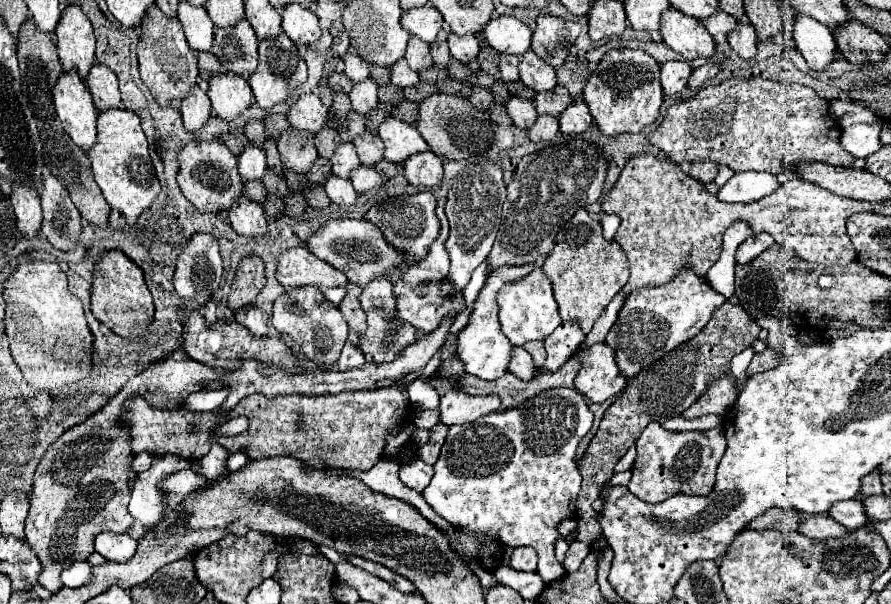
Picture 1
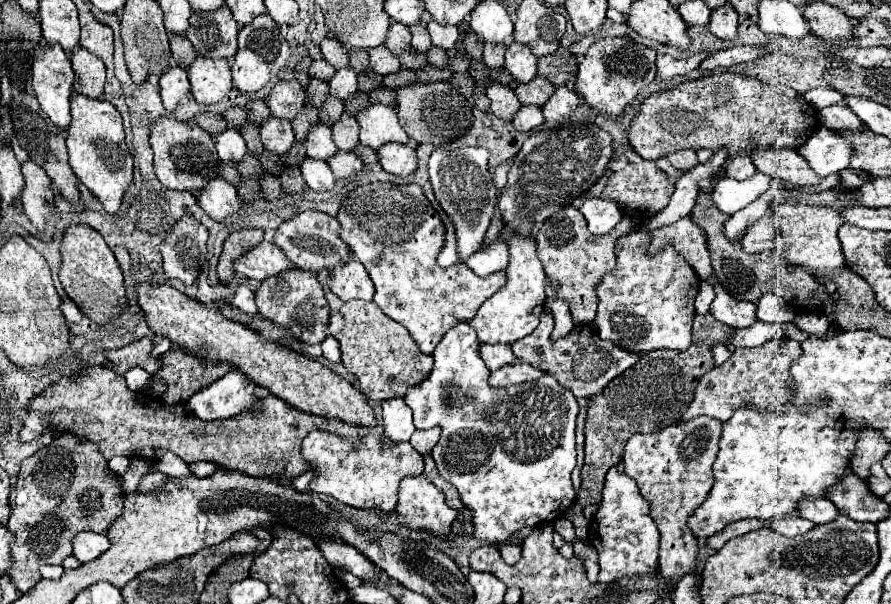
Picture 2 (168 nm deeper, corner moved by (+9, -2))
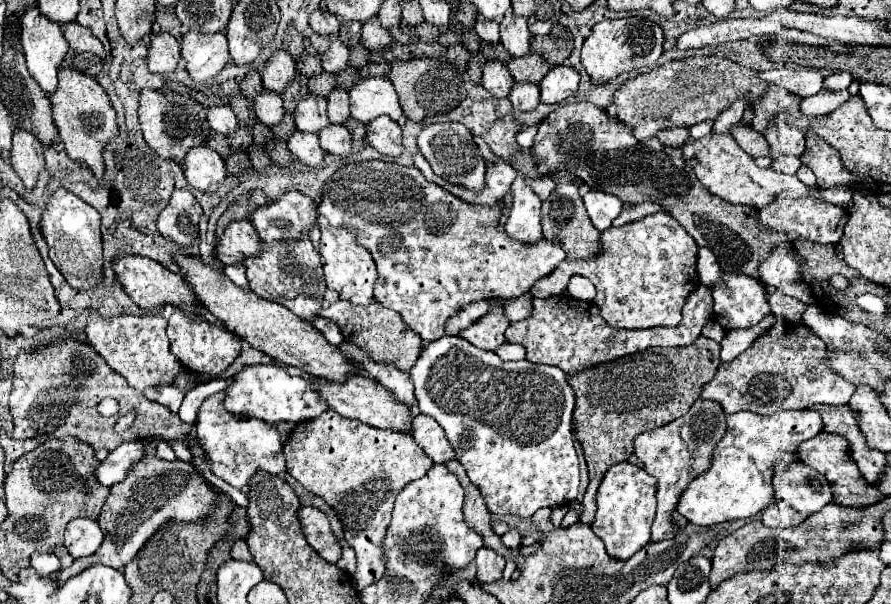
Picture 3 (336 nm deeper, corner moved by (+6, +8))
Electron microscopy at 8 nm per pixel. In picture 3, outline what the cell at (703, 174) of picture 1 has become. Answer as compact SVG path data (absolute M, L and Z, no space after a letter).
M685 126L683 128L669 128L669 130L657 132L657 138L661 140L663 146L681 148L681 144L685 144L689 140L689 130Z

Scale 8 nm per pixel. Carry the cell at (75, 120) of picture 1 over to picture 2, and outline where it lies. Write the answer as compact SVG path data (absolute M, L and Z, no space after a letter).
M40 44L36 48L36 56L34 56L34 64L32 64L32 86L38 96L40 108L62 130L68 130L68 126L72 122L72 114L70 114L70 98L74 92L72 84L74 84L74 70L70 66L70 58L66 56L66 52L60 46L50 48L50 46Z

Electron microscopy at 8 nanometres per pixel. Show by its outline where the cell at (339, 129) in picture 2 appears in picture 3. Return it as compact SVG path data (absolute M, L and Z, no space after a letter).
M333 88L327 96L327 116L333 124L343 124L349 114L349 96L341 88Z

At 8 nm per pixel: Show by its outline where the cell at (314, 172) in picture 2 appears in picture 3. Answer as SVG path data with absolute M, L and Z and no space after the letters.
M295 130L289 140L287 140L287 148L291 150L291 154L301 160L307 166L319 166L323 164L323 148L317 144L317 134L309 134L309 132L299 132Z

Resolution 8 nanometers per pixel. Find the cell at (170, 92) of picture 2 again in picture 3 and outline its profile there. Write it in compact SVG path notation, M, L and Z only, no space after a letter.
M151 32L147 44L147 60L149 60L149 70L165 74L175 70L181 60L179 42L169 32Z

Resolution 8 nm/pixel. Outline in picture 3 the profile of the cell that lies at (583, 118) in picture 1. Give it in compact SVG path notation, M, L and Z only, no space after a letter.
M557 64L539 82L541 102L559 104L569 96L573 96L577 92L577 86L579 86L579 72L573 66Z

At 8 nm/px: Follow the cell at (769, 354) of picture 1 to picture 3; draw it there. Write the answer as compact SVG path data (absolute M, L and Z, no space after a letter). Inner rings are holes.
M779 320L779 324L759 336L755 344L731 364L721 364L715 378L703 388L701 398L719 402L725 414L749 410L763 416L779 410L803 410L811 404L847 404L855 386L827 366L825 348L825 342L819 336L813 336L813 332L803 324ZM757 378L759 390L751 392L749 384Z

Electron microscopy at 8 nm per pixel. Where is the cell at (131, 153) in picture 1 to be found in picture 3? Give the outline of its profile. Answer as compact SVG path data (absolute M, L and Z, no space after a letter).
M59 68L59 84L55 92L49 96L51 110L53 110L53 122L59 130L59 142L65 146L65 152L71 160L87 164L95 178L101 180L105 164L103 164L103 148L111 136L117 134L117 122L115 122L115 110L109 104L107 94L99 88L95 78L89 78L77 70Z

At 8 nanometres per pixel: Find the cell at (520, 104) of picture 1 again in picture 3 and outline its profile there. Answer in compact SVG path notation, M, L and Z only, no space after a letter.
M491 60L483 66L483 78L481 78L483 88L487 88L495 98L505 98L509 88L513 86L513 76L501 64L499 60Z

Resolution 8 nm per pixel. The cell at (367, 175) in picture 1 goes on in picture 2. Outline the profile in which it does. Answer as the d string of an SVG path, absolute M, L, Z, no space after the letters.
M336 152L334 158L330 158L330 164L328 164L334 172L336 178L352 178L352 176L358 176L362 172L362 160L352 152L352 154L342 154L342 152Z

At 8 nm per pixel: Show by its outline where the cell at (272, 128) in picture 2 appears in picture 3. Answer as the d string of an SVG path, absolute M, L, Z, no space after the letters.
M263 90L253 98L253 112L263 124L273 126L273 124L281 122L285 108L283 108L279 94L275 94L271 90Z

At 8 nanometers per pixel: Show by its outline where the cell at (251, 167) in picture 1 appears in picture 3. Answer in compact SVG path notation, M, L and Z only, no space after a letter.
M211 106L207 108L207 122L215 132L229 134L239 128L237 118L229 106Z

